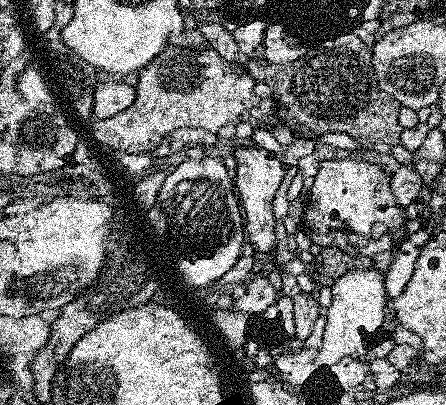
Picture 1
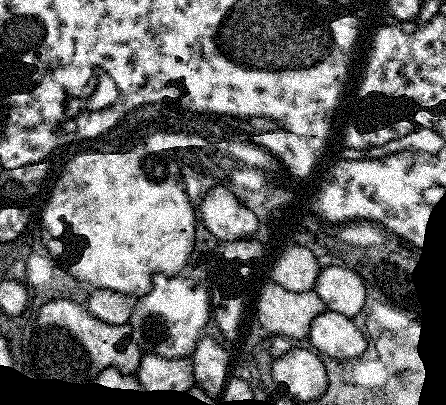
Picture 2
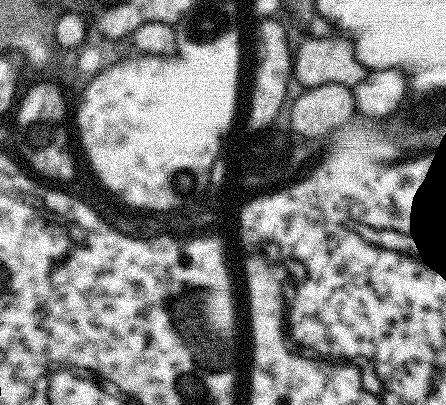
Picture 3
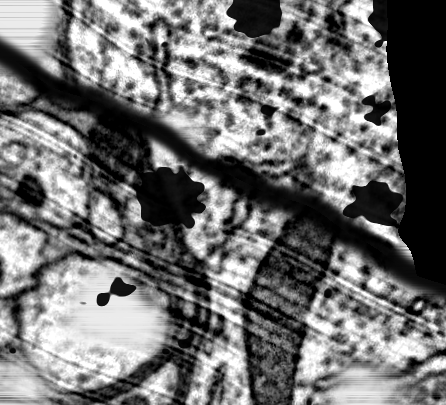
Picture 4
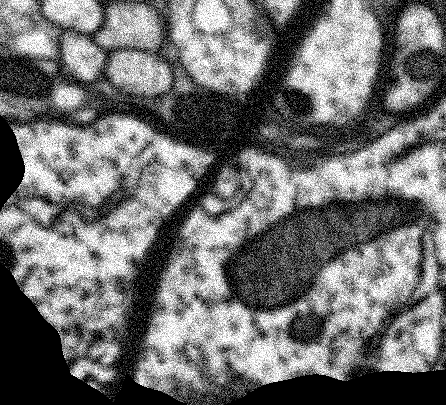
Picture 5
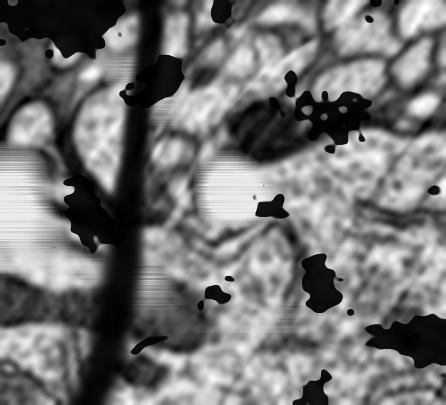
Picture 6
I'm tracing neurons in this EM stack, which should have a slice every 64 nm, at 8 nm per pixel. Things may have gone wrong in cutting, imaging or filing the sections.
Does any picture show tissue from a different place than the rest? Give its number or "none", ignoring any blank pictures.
1

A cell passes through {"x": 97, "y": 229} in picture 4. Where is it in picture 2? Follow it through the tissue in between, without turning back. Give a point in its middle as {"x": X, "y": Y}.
{"x": 229, "y": 220}

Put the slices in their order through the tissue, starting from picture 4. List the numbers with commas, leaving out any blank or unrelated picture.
4, 6, 5, 3, 2

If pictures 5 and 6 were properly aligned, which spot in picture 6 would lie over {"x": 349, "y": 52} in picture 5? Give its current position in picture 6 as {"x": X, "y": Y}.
{"x": 110, "y": 148}

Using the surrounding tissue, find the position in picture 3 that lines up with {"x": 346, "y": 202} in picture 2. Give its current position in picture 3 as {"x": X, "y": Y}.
{"x": 366, "y": 184}

